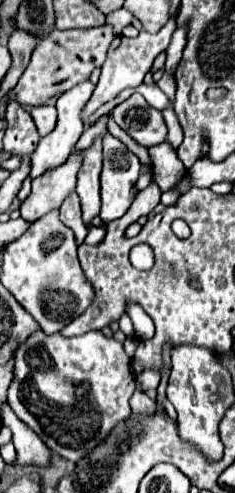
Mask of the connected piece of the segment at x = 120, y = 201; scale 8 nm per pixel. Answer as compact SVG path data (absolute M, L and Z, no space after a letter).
M110 133L104 135L104 167L102 167L102 173L100 173L100 197L102 197L102 211L100 211L100 219L102 219L102 226L92 226L90 233L86 237L86 243L90 245L98 245L104 235L106 235L106 225L114 219L120 219L128 207L132 205L138 189L136 189L136 181L138 181L138 175L140 175L140 161L138 157L126 149L126 145L112 137Z

